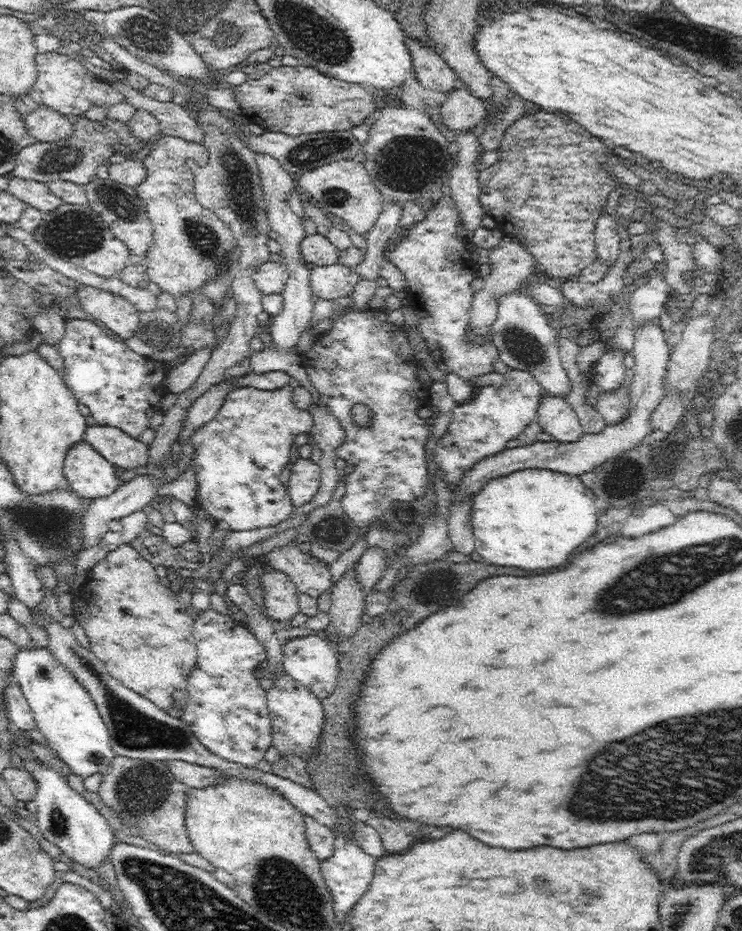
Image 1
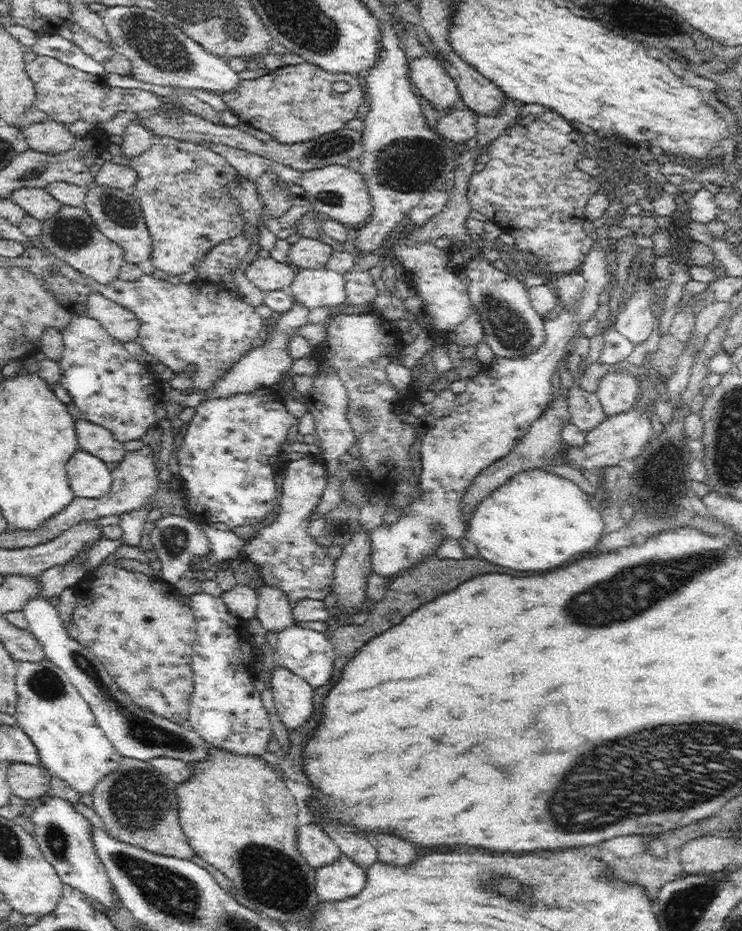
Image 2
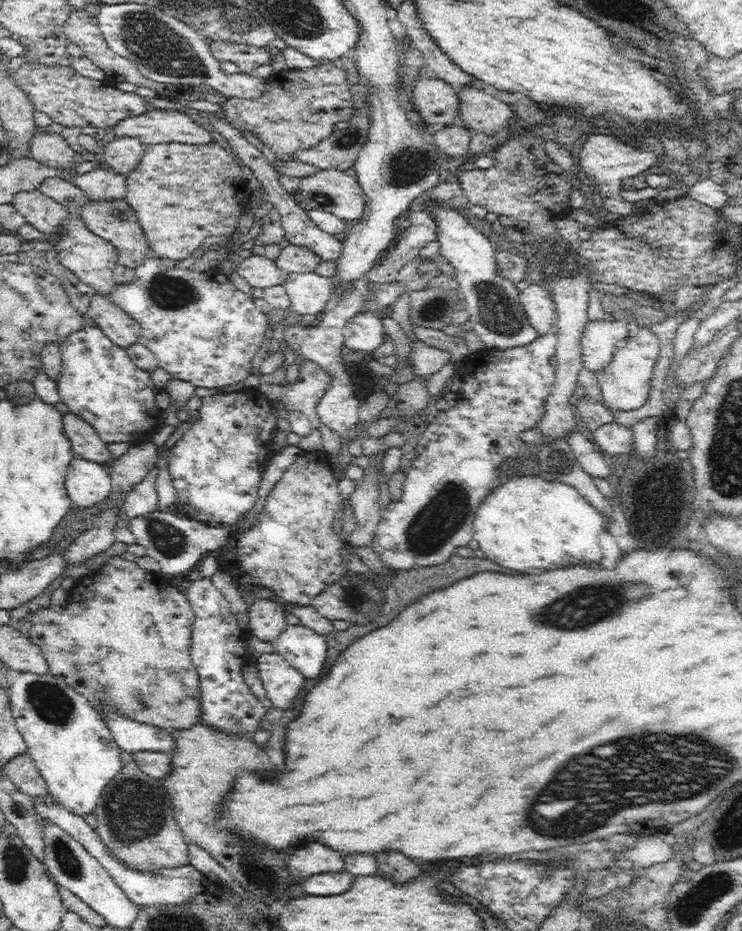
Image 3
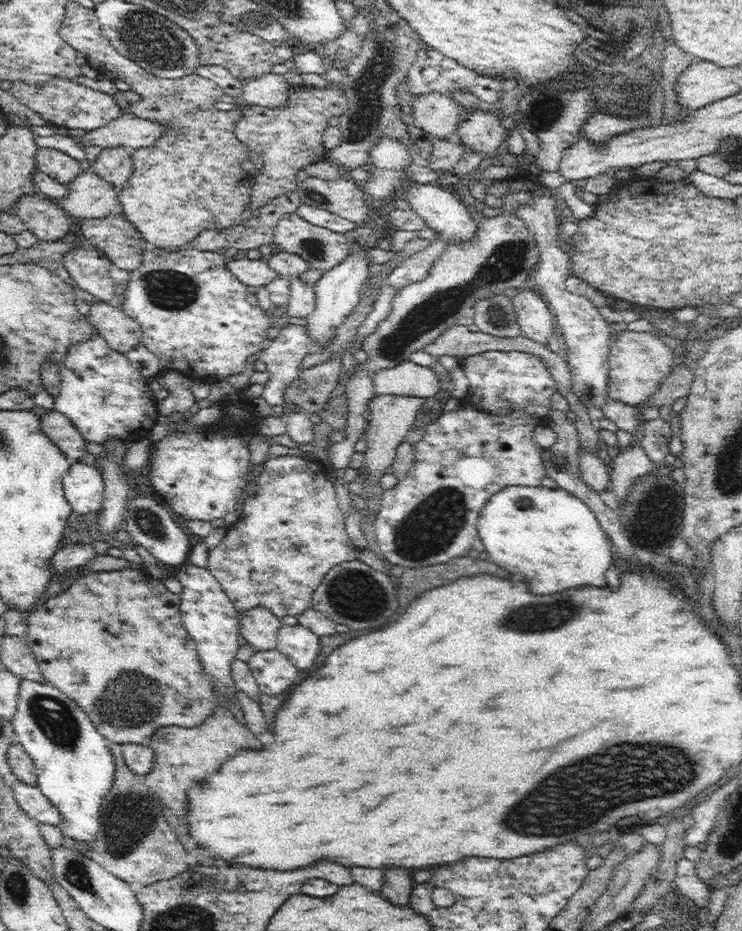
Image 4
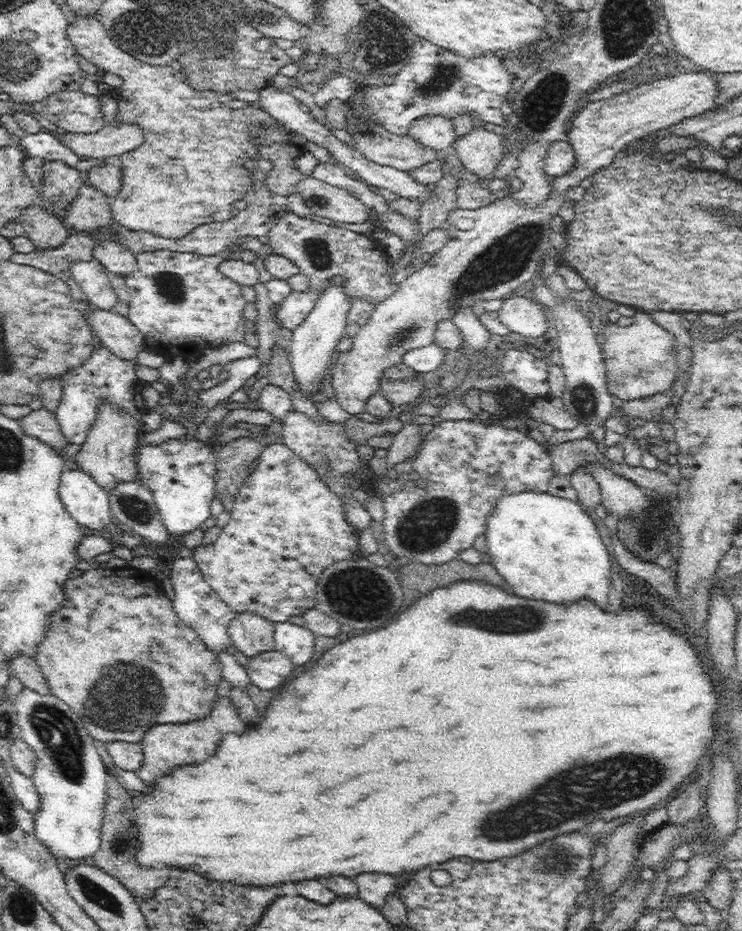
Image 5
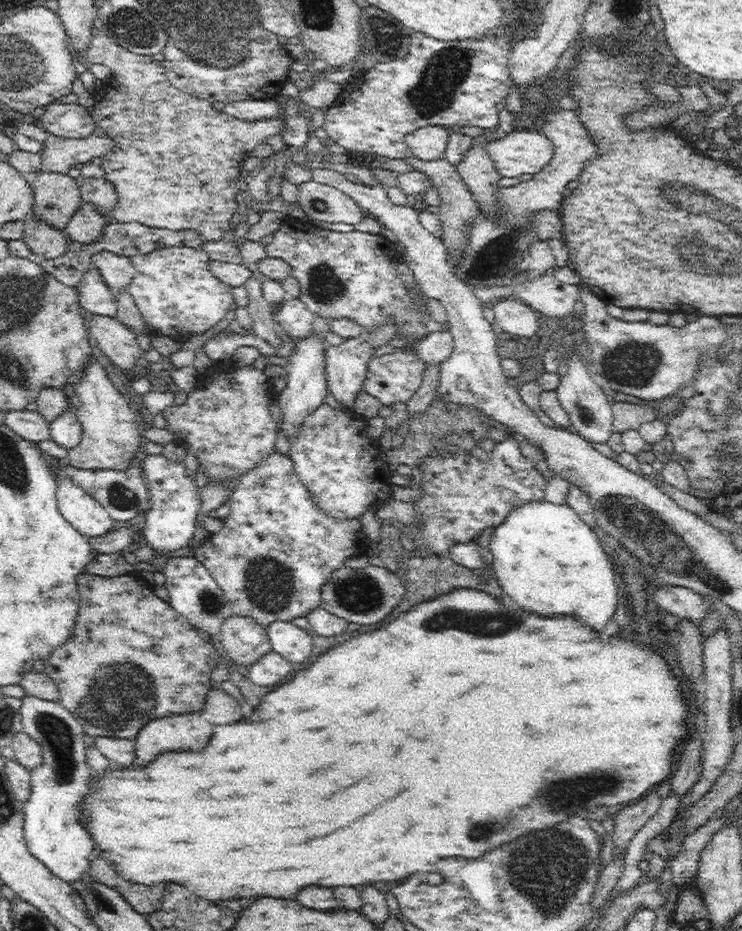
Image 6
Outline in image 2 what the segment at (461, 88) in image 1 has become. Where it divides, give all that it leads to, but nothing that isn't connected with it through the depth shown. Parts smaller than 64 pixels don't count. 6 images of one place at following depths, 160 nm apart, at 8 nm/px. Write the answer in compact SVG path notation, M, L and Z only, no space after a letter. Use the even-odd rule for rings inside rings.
M449 108L443 117L437 120L436 131L455 143L466 143L477 134L478 117L468 108Z

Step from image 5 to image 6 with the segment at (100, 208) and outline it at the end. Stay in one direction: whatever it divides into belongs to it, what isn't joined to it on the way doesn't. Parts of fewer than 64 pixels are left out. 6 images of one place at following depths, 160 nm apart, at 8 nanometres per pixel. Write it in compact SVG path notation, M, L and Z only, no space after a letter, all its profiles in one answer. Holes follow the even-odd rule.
M82 202L62 231L70 242L94 244L102 236L105 226L104 217L96 209L96 205Z

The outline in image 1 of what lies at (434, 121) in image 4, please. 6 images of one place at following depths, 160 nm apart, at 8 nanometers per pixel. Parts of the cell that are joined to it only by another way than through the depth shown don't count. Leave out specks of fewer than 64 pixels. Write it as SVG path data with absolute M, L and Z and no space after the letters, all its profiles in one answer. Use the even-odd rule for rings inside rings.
M410 41L408 51L412 56L415 77L424 88L449 93L459 85L456 73L439 56L434 47Z

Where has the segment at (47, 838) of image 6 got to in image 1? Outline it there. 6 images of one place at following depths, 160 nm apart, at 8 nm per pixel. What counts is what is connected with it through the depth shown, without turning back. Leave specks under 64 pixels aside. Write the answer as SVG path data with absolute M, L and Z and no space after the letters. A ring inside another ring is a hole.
M36 646L18 651L13 660L13 677L34 713L37 732L44 735L48 747L70 767L72 774L84 780L96 772L106 772L115 758L110 734L96 703L76 677L46 647Z

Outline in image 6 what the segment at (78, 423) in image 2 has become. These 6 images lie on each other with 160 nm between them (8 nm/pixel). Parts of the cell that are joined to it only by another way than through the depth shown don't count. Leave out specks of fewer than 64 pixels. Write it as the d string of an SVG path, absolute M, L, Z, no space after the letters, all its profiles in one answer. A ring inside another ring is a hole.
M26 409L5 411L4 423L12 428L16 434L33 443L50 439L50 427L48 421L40 414L40 411L28 411Z

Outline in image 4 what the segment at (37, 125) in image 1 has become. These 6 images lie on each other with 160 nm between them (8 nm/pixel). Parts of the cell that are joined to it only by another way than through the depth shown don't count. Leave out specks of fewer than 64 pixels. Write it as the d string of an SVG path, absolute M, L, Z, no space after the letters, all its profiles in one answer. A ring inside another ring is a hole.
M48 147L37 149L35 164L37 170L64 183L64 185L70 184L75 176L83 172L78 160L60 150Z

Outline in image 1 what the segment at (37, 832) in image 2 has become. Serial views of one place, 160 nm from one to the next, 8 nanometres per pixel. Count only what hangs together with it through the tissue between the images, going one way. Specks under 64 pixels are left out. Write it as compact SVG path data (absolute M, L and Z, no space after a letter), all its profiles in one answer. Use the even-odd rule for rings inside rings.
M35 764L29 766L32 777L36 778L38 792L30 806L37 817L37 827L44 838L56 844L64 855L80 865L94 869L102 866L109 858L116 838L104 816L81 794L74 792L66 777L54 771L50 765Z

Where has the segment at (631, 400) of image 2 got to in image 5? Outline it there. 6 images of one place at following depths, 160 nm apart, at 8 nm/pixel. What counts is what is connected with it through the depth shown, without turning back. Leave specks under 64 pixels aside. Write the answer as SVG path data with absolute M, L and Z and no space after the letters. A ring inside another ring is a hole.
M638 311L634 316L634 322L629 326L618 325L605 319L605 328L600 332L605 335L605 343L602 347L604 367L606 367L606 381L608 390L614 398L618 397L623 401L641 399L658 393L663 393L672 388L676 380L676 351L674 351L675 337L662 326L654 323L646 311Z

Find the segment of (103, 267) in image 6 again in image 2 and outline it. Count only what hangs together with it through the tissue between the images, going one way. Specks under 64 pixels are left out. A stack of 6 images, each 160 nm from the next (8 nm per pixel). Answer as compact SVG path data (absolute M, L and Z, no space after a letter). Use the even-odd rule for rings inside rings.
M94 184L86 190L85 209L94 219L103 236L116 242L124 250L124 260L138 264L151 258L153 241L146 226L140 203L131 192L104 185Z

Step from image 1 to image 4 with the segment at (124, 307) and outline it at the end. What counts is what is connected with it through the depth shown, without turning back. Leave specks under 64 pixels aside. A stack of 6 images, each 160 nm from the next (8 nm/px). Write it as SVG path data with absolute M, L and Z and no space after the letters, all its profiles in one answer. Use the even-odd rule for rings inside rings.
M96 300L88 318L96 333L102 335L115 351L128 352L141 344L140 324L109 302Z

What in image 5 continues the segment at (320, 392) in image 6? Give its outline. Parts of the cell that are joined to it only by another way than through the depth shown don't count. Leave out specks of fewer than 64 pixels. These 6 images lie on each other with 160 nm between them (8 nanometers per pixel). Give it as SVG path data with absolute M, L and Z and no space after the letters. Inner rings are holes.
M334 278L326 286L326 290L315 296L315 306L310 315L302 322L302 325L293 330L293 336L288 343L287 352L292 363L292 371L299 390L308 399L320 391L322 385L326 384L324 378L326 368L330 364L332 353L336 344L346 336L344 330L347 326L348 312L351 308L351 300L346 298L342 291L341 280Z

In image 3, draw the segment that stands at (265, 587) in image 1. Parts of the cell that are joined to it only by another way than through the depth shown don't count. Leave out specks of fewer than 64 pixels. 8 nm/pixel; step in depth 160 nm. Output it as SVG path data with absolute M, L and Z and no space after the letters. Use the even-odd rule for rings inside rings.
M257 599L249 605L248 633L264 642L271 642L278 638L287 627L286 610L280 603L272 599Z

